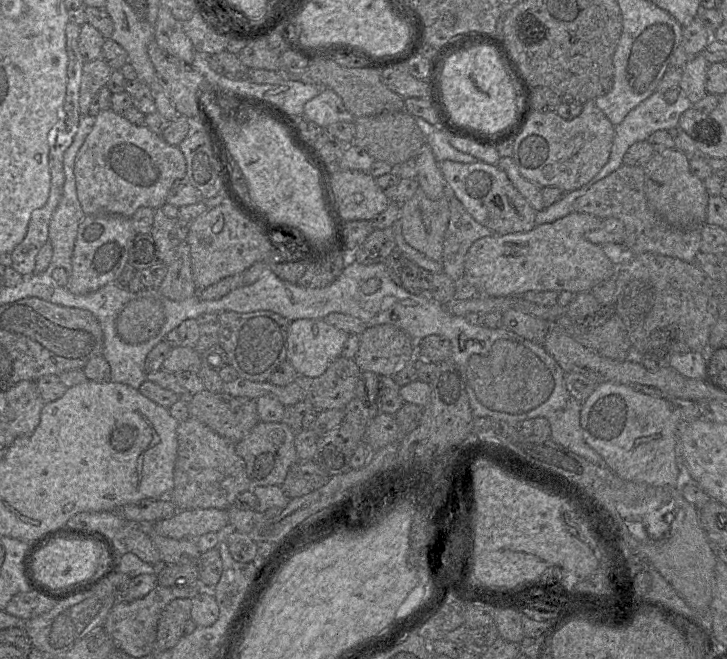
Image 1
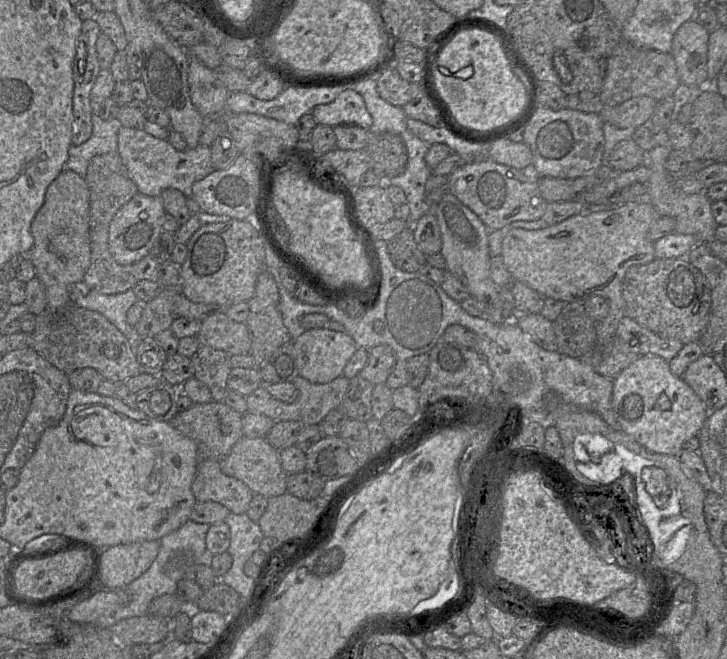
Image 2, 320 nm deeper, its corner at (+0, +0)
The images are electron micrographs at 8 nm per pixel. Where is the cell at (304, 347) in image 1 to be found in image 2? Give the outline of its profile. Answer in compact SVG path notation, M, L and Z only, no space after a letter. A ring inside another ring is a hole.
M326 328L306 329L292 342L298 373L312 383L328 383L343 375L344 367L358 349L353 338L346 332L336 332Z

